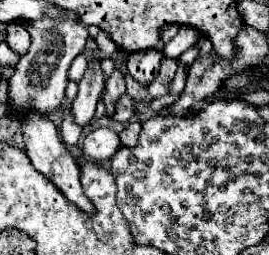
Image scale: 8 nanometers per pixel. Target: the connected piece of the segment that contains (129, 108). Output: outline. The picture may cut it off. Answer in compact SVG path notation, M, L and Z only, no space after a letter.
M121 96L121 100L117 100L117 108L115 108L115 112L113 112L113 116L111 116L111 120L117 120L117 122L127 122L133 114L135 114L135 106L137 106L137 102L135 100L131 100L129 96Z

